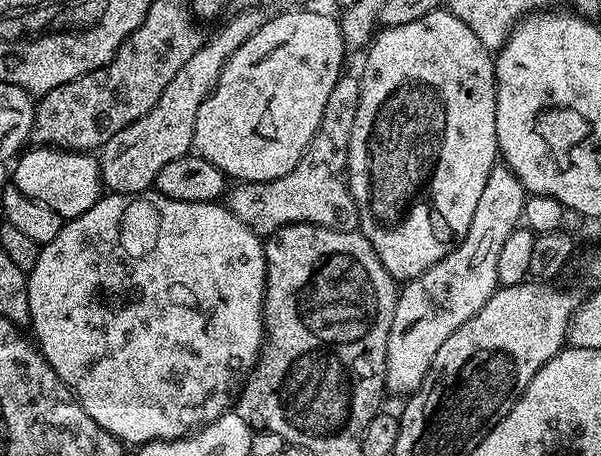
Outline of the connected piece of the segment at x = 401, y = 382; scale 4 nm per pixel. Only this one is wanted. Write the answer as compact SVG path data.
M497 166L490 170L486 186L478 197L478 206L474 209L474 222L466 238L456 245L455 250L446 254L430 270L418 278L407 281L399 289L394 310L394 322L390 326L390 338L386 346L386 382L385 389L401 398L407 398L422 386L434 354L486 302L494 295L500 279L498 278L498 254L502 254L502 245L506 238L521 223L524 214L526 193L522 182L506 166Z

